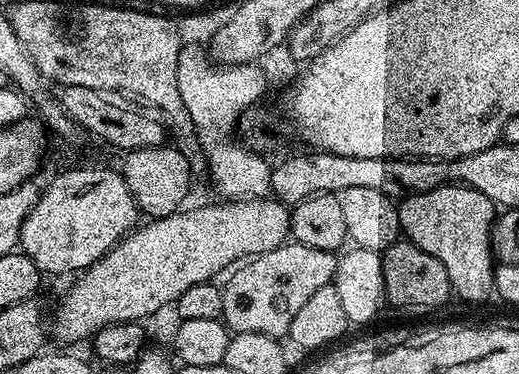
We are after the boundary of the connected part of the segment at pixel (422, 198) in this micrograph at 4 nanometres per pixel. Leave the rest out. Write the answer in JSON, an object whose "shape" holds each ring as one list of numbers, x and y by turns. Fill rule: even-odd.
{"shape":[[445,184,434,188,430,192,409,194,398,206,398,220,403,237,413,242,422,252,430,252,442,268,446,268,446,276,450,276,452,293,464,302,480,302,489,293,493,293,496,285,496,272,492,256,492,227,496,224,498,207,495,202,480,190,471,186,459,184]]}

